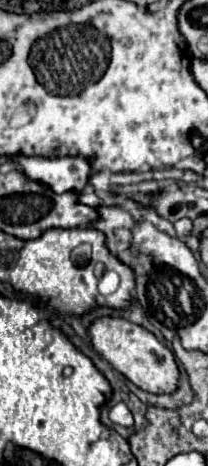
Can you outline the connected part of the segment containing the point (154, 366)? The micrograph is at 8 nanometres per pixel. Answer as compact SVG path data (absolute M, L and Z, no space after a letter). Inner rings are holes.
M101 316L91 322L91 326L87 328L87 336L91 340L93 350L135 386L153 394L169 394L175 390L179 380L179 368L175 364L173 352L163 342L159 342L149 330L125 318Z

